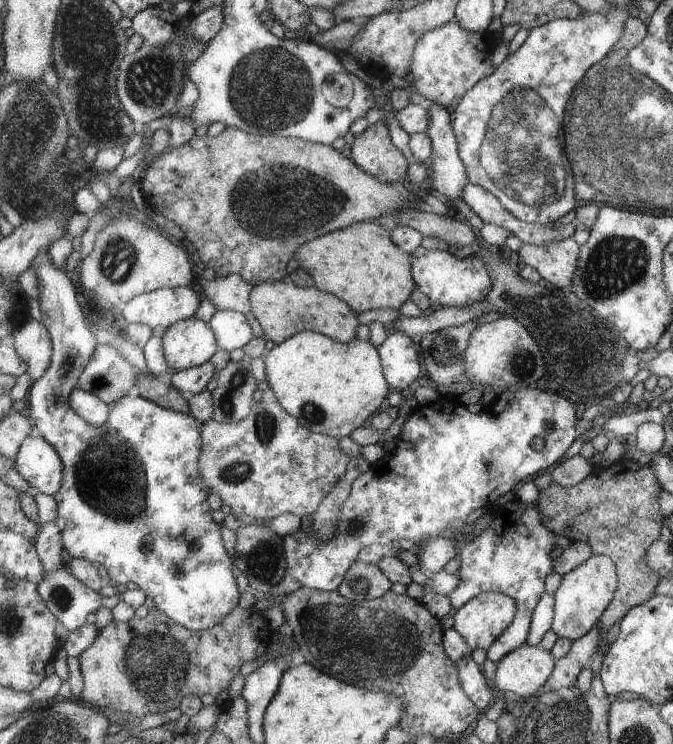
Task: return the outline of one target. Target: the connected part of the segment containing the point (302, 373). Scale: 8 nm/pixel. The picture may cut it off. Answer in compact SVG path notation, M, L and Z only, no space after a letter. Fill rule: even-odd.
M299 332L286 342L275 345L268 353L265 364L266 379L281 406L309 431L333 438L350 436L353 430L361 428L367 418L371 418L383 406L389 394L385 367L377 348L371 342L357 338L349 343L341 343L319 332Z

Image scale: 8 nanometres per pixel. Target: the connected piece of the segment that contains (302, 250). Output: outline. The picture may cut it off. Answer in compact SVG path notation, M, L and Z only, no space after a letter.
M360 221L357 224L353 224L353 226L349 226L347 229L315 237L305 242L305 244L301 244L293 252L293 258L295 258L301 269L307 270L313 276L316 287L319 290L341 298L358 314L376 308L389 308L389 310L399 311L399 308L415 292L416 284L412 275L412 254L408 254L405 250L402 250L391 238L390 231L376 221Z

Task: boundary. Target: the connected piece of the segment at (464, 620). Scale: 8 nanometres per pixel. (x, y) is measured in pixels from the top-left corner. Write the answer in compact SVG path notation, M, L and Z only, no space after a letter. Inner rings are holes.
M488 591L469 600L462 608L455 610L453 616L453 629L467 642L471 650L479 648L488 651L503 636L503 632L513 624L517 616L517 600L501 592Z

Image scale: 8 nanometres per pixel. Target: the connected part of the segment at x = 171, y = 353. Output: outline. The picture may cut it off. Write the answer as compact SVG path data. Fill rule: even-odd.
M193 317L171 324L160 335L167 363L175 371L202 366L217 352L218 340L212 327Z

